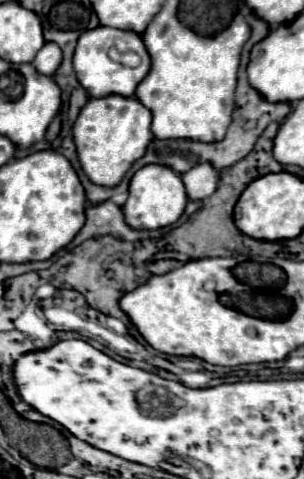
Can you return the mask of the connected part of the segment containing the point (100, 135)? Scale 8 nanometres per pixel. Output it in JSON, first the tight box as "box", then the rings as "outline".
{"box":[72,94,152,188],"outline":[[[112,94],[108,98],[90,98],[72,128],[78,160],[84,174],[100,186],[112,188],[120,184],[130,166],[146,154],[146,148],[152,142],[150,122],[152,112],[148,112],[148,108],[144,108],[144,104],[140,104],[140,100],[134,96],[124,98]]]}

